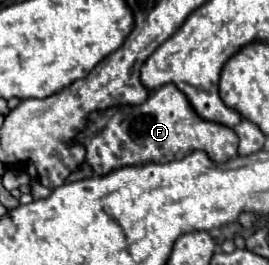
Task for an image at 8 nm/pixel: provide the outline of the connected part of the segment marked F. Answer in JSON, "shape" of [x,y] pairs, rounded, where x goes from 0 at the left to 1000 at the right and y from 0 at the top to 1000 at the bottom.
{"shape":[[[639,313],[602,321],[520,396],[424,396],[335,426],[320,479],[260,540],[312,547],[320,608],[364,660],[401,660],[416,638],[468,623],[647,608],[721,562],[766,570],[788,608],[848,608],[885,585],[885,509],[840,472],[751,449],[691,358]]]}

